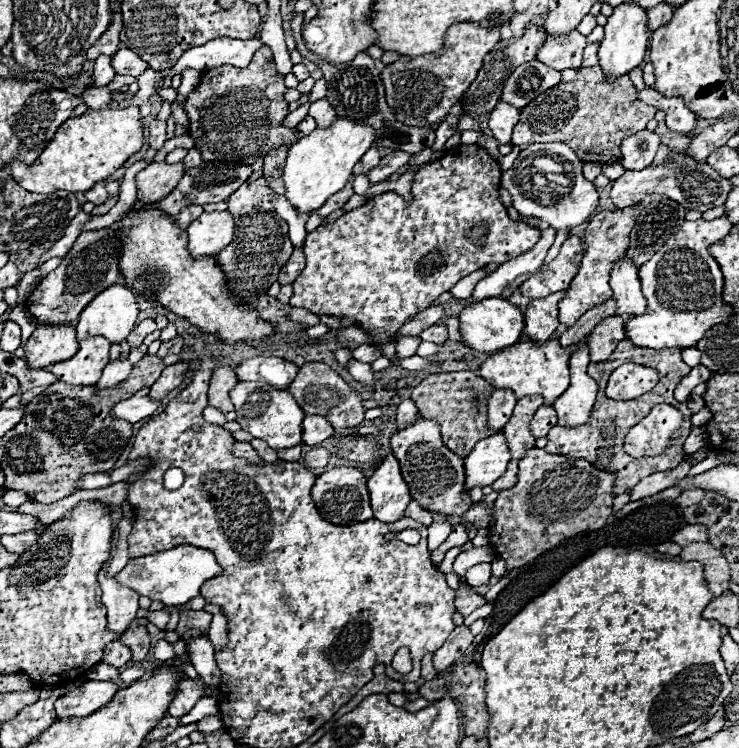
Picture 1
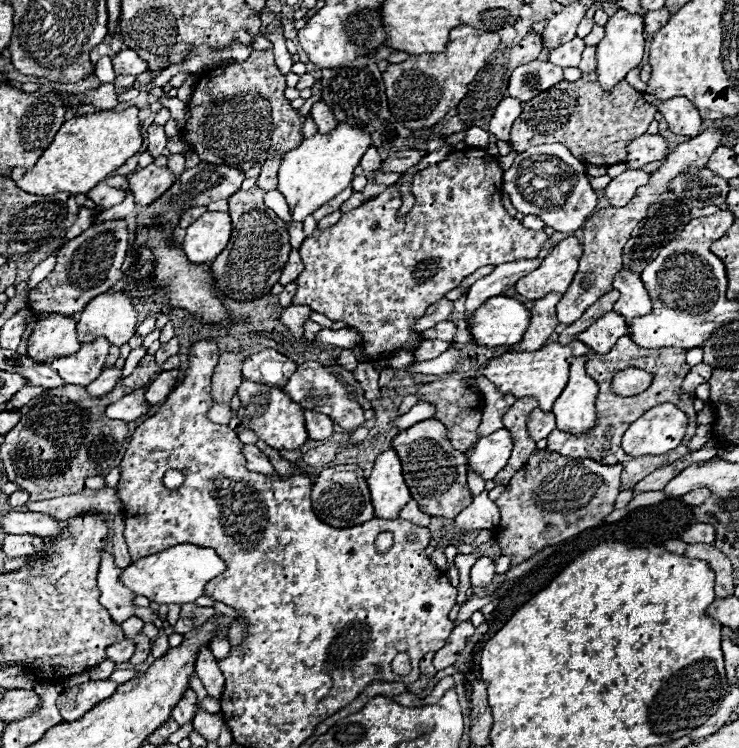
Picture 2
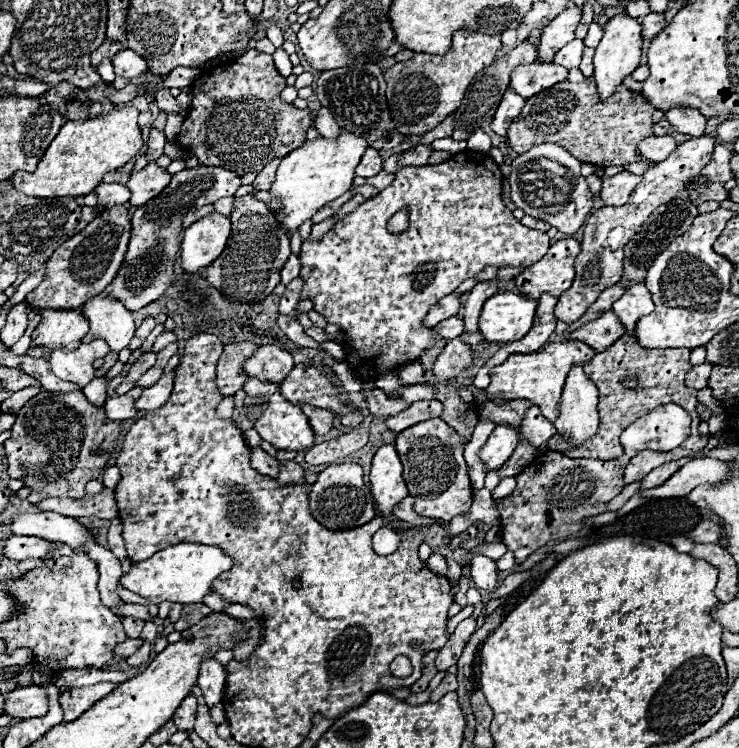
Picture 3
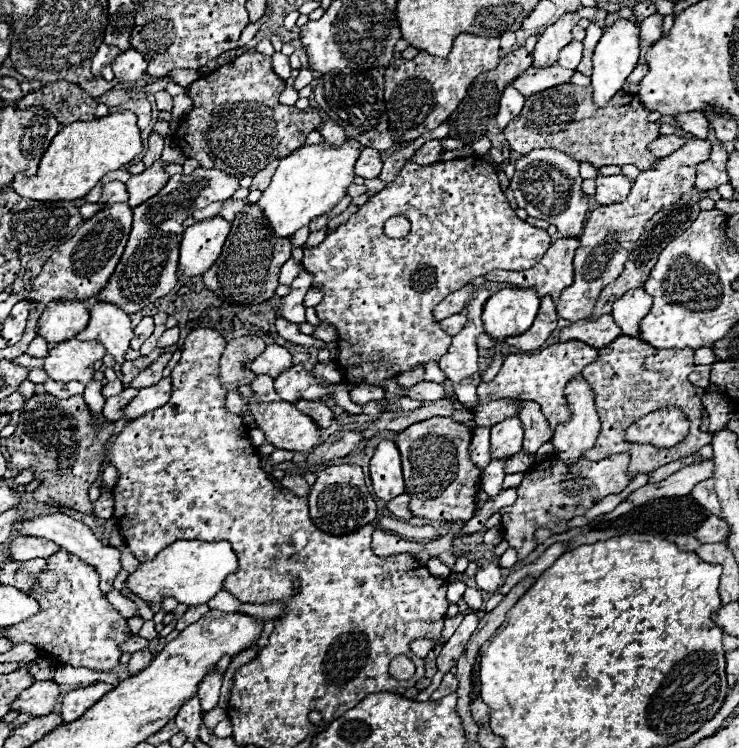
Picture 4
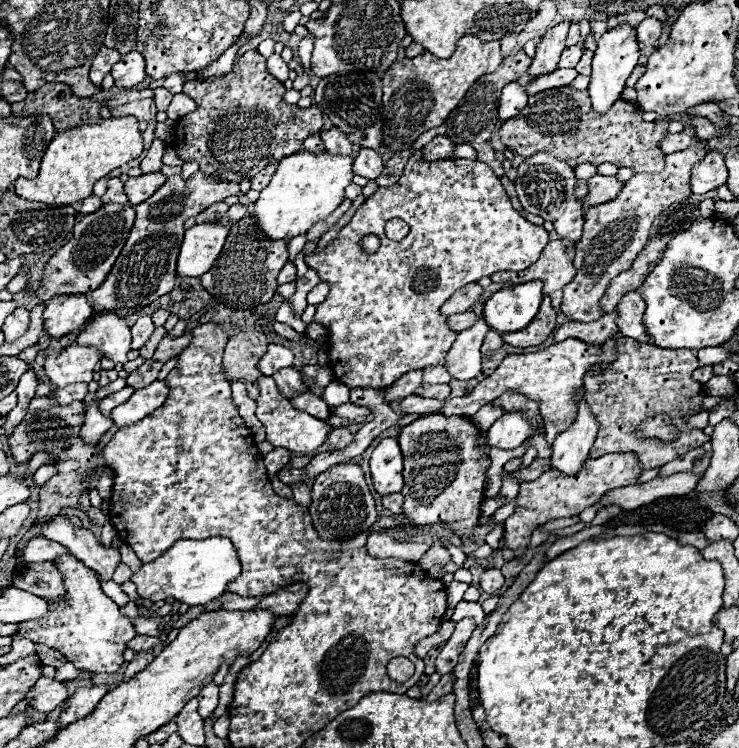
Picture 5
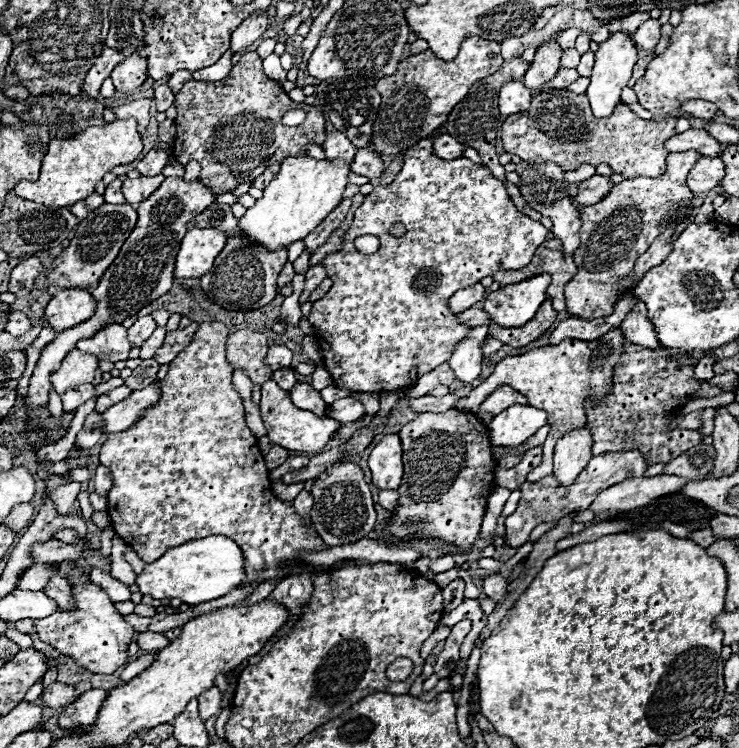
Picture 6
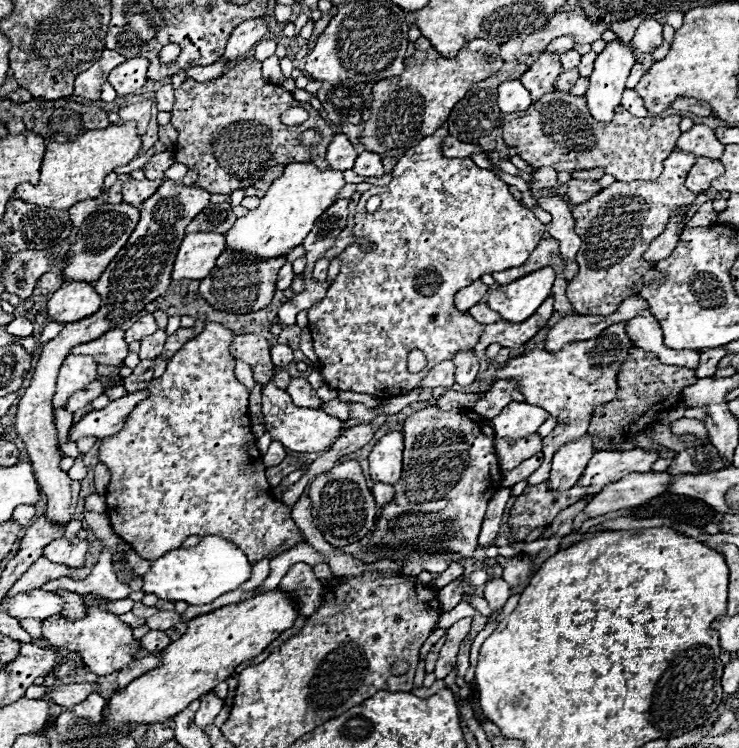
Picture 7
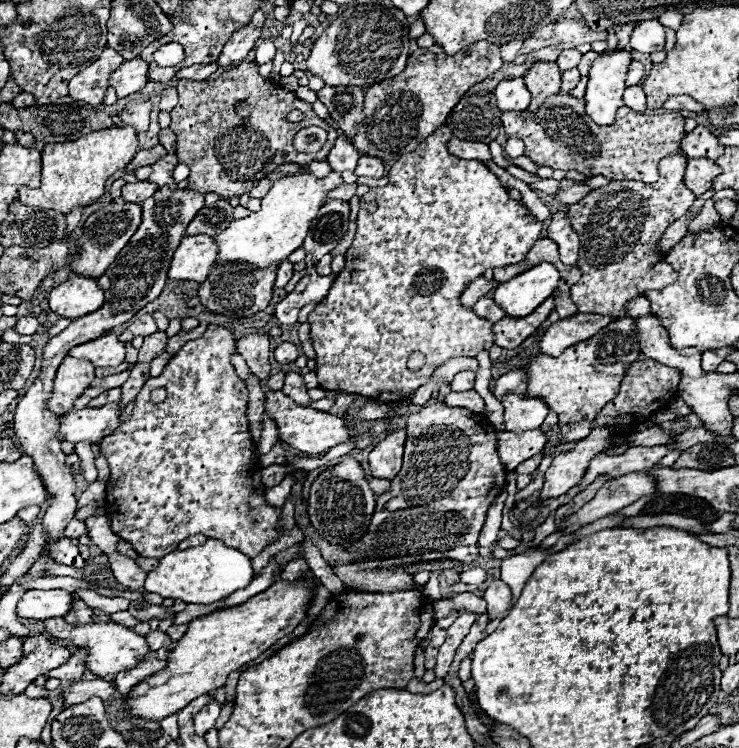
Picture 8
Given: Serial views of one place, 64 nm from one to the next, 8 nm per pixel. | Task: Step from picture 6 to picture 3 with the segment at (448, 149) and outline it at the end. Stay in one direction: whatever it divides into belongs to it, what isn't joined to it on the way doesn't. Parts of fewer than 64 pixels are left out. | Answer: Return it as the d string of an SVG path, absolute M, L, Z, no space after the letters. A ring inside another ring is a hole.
M430 144L416 146L414 150L404 152L402 158L398 160L398 164L400 164L400 166L406 166L406 164L408 164L408 166L424 166L424 164L428 164L432 152L434 152L434 148L432 148Z

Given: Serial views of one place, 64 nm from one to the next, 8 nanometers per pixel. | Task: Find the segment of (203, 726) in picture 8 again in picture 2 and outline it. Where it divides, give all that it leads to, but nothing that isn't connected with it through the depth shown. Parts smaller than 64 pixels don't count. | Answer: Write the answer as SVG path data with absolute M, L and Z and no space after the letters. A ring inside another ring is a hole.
M204 648L200 654L198 654L198 660L196 660L196 674L198 678L202 680L206 692L208 692L208 698L212 700L220 700L222 696L222 690L224 690L224 676L218 668L218 662L216 658L212 656L212 652L208 648Z

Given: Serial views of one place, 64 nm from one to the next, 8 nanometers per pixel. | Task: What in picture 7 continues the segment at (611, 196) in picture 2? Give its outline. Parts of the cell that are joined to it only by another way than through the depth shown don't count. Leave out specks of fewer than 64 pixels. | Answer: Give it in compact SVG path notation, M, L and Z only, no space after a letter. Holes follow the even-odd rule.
M568 180L566 186L568 186L568 192L564 194L564 200L568 200L570 204L580 204L588 200L592 194L596 194L596 190L602 190L596 184L596 180Z

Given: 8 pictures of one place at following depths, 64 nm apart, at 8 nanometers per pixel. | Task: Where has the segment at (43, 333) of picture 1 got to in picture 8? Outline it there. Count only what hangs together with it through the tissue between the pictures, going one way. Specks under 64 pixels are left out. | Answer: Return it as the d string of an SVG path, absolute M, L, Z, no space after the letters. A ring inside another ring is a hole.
M74 274L50 292L48 302L56 314L74 320L100 308L104 302L104 290L98 288L96 278Z

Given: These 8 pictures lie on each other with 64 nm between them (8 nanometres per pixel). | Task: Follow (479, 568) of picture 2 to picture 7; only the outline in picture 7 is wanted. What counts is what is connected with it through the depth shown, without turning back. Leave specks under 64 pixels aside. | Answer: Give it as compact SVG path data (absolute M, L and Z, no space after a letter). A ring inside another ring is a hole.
M492 578L486 582L486 588L484 588L484 598L488 600L492 612L500 610L506 600L510 598L510 586L502 580L502 578Z

